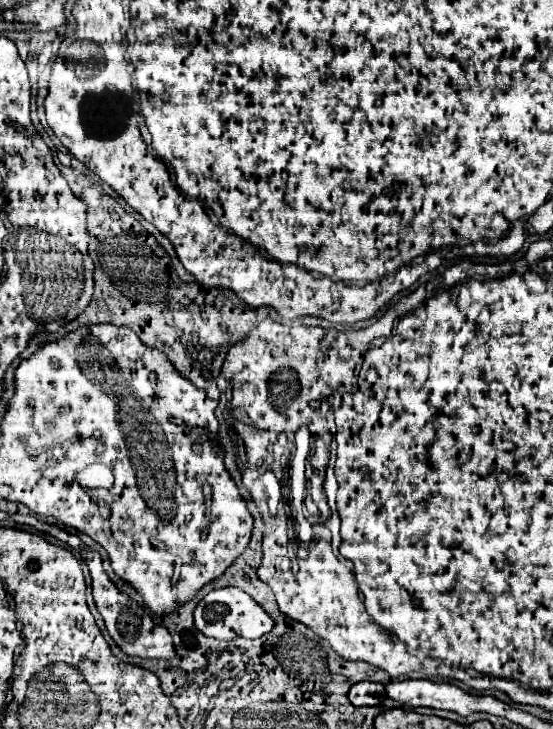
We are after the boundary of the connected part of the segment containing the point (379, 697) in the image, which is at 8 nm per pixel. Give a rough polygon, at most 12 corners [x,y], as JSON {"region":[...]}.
{"region":[[372,681],[354,683],[348,699],[356,707],[380,705],[384,685]]}

